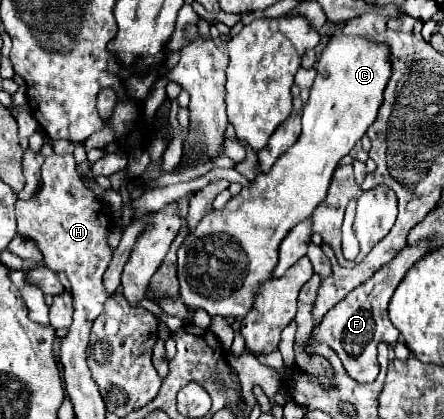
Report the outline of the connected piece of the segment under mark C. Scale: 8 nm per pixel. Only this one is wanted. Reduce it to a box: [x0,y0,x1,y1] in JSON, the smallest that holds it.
[178,35,392,317]

